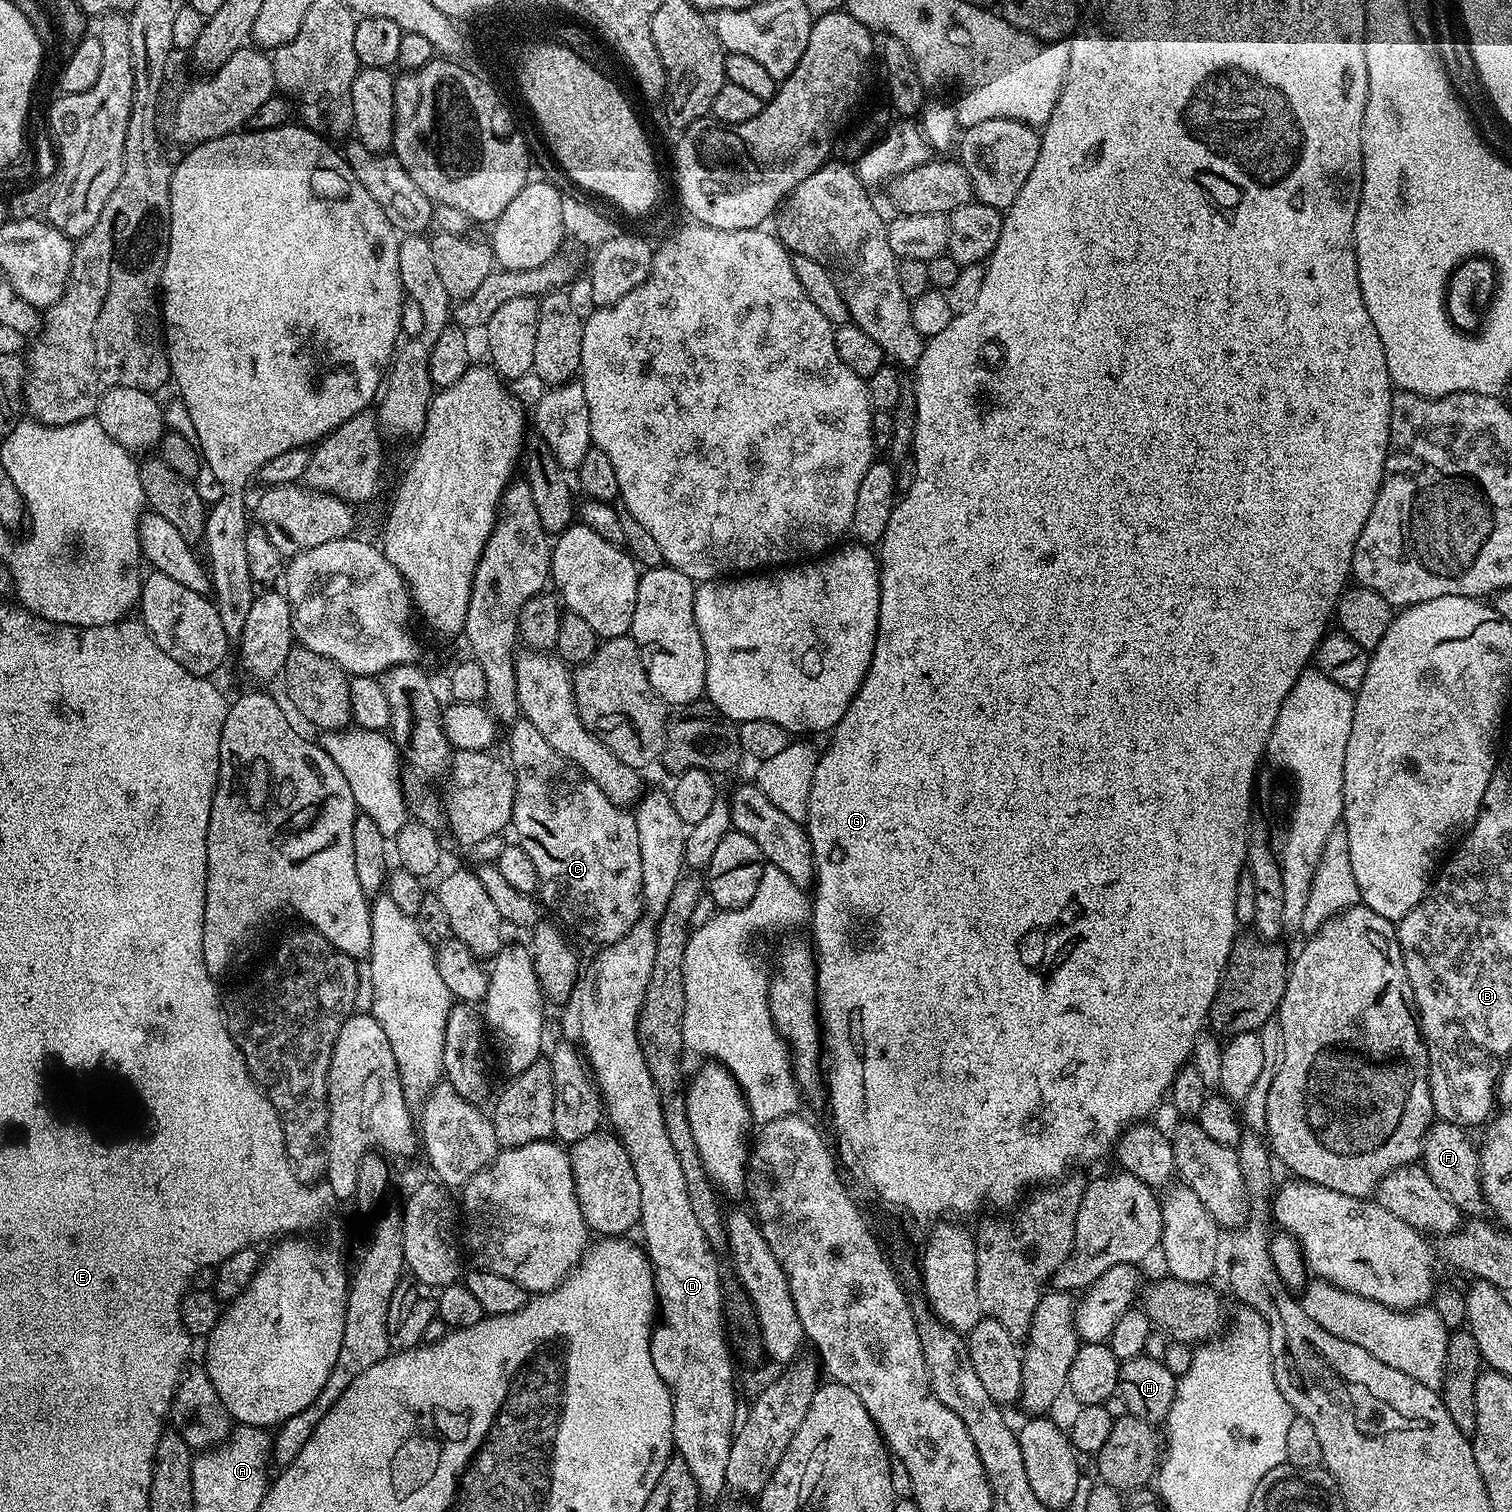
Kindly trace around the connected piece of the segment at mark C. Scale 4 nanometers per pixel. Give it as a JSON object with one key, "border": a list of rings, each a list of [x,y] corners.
{"border":[[[517,719],[510,731],[506,760],[516,779],[511,827],[516,828],[521,836],[518,840],[520,848],[526,850],[530,862],[534,862],[534,870],[538,870],[538,896],[566,927],[593,940],[596,946],[618,942],[644,911],[644,902],[640,899],[642,850],[638,850],[635,815],[627,807],[610,802],[594,782],[582,779],[581,773],[559,756],[529,720]]]}

